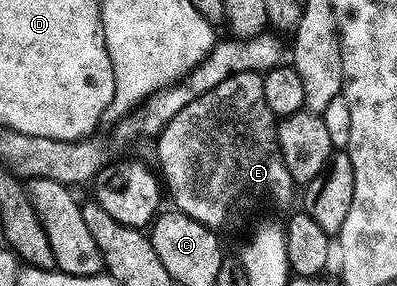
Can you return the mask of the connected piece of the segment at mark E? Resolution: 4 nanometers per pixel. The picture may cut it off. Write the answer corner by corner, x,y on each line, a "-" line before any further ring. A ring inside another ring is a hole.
244,73
219,83
215,91
207,91
207,95
195,99
191,107
183,107
183,111
179,111
173,122
159,134
159,173
168,200
169,197
173,200
172,208
195,219
195,223
203,223
203,227
208,229
237,229
264,205
287,204
295,192
291,171
287,171
287,163
283,163
283,155
279,151
279,118
267,105
264,81
262,74

